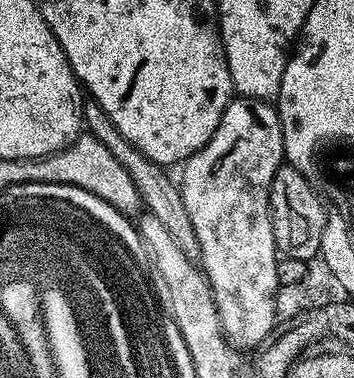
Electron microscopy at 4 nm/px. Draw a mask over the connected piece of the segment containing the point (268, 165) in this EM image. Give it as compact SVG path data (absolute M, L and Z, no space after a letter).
M232 101L227 104L211 140L200 151L183 160L183 172L179 181L177 179L184 211L200 246L197 259L200 264L203 262L201 271L207 283L213 279L263 279L263 248L272 242L269 200L271 182L285 159L283 134L274 122L262 123L255 119L250 102L239 102L243 103Z

